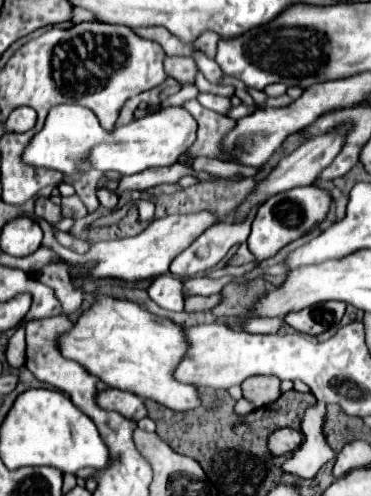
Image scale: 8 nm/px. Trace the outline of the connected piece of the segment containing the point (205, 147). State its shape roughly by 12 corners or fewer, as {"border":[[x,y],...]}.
{"border":[[197,101],[187,111],[199,123],[197,139],[189,147],[195,157],[221,155],[221,139],[235,121],[213,113]]}

